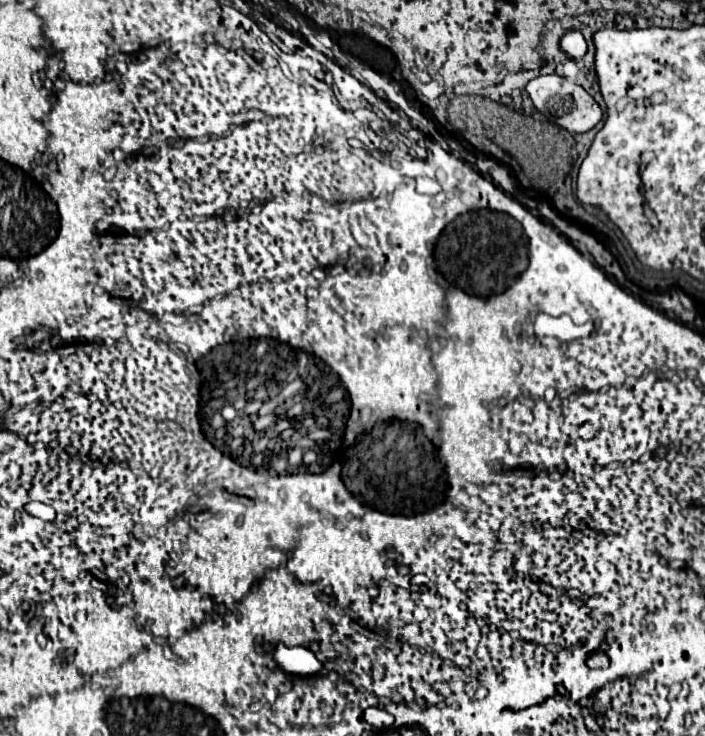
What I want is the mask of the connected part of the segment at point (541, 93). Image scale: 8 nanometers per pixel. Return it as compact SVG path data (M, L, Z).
M539 75L527 83L525 91L541 115L545 115L551 123L555 123L557 127L561 127L569 133L585 133L585 131L593 129L603 117L599 105L581 85L575 85L573 81L567 81L559 75Z

